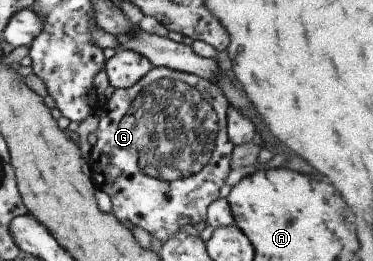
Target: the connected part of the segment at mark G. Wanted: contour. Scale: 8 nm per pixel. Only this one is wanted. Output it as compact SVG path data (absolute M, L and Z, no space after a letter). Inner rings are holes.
M152 67L146 76L140 78L136 84L127 89L115 89L112 96L105 100L102 106L94 109L93 113L98 118L98 124L94 134L96 142L90 147L86 158L85 170L96 190L102 190L110 198L110 210L116 220L126 228L131 230L133 227L140 227L146 230L150 236L164 244L172 234L182 231L184 225L194 225L198 222L205 222L206 209L214 200L218 199L218 190L224 184L228 172L230 172L230 157L234 144L226 136L225 114L227 110L227 100L224 94L216 86L206 79L198 78L193 74L186 74L169 68Z

